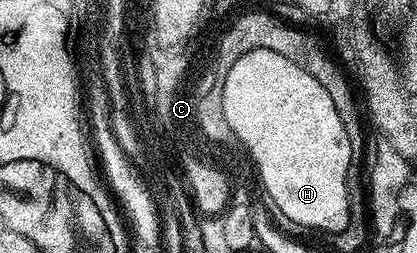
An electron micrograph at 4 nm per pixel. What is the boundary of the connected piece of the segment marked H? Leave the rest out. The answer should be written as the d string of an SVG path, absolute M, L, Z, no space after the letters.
M253 50L239 57L227 73L225 115L231 116L231 125L235 132L239 132L246 155L255 159L255 168L268 198L279 207L285 219L328 234L349 226L349 138L337 114L337 106L333 106L333 98L325 94L325 86L321 86L313 74L301 70L301 66L272 50Z

